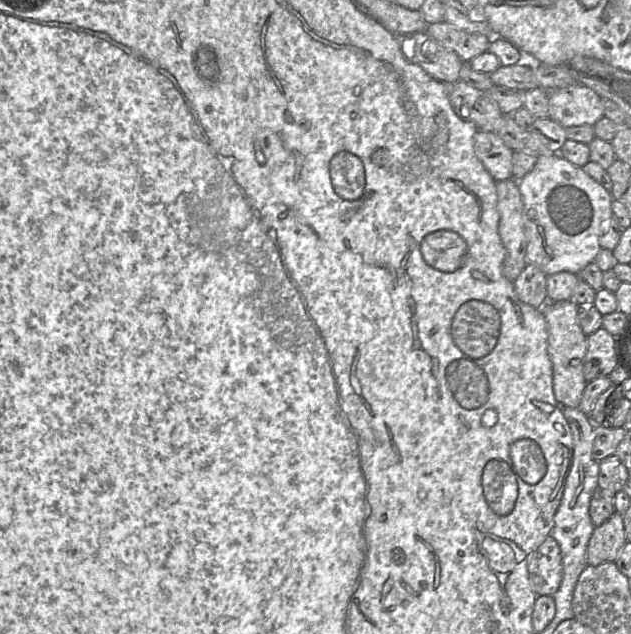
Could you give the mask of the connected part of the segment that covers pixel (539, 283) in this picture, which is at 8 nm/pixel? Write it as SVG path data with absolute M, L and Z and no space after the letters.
M526 263L513 283L515 292L522 302L537 309L541 309L547 302L547 275L535 265Z

